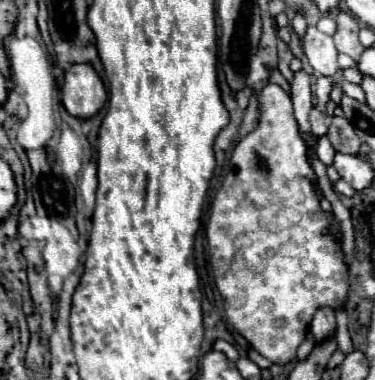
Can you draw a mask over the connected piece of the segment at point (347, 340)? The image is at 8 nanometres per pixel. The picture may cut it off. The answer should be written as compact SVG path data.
M337 310L337 348L343 354L353 352L353 344L351 344L351 336L347 332L347 314L345 310Z

